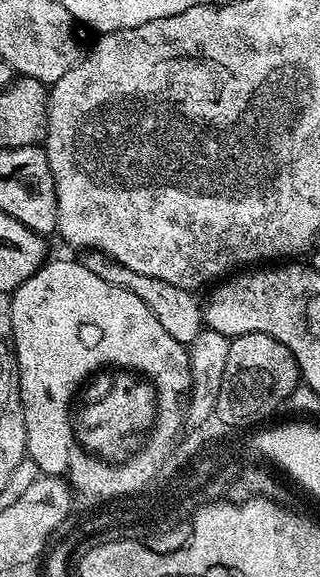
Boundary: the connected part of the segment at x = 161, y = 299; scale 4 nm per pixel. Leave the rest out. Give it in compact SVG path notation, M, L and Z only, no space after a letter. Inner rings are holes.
M100 251L82 254L79 261L87 269L91 269L91 273L95 273L95 277L103 277L103 281L111 281L111 285L135 293L135 297L139 297L139 301L143 301L143 305L147 305L147 309L151 309L151 313L155 313L159 325L163 325L163 329L167 329L167 333L171 333L171 337L175 337L175 341L188 345L195 341L195 337L199 337L199 333L203 330L203 307L199 299L197 303L198 296L194 292L167 285L165 281L159 281L155 277L135 273L131 269L113 262Z

